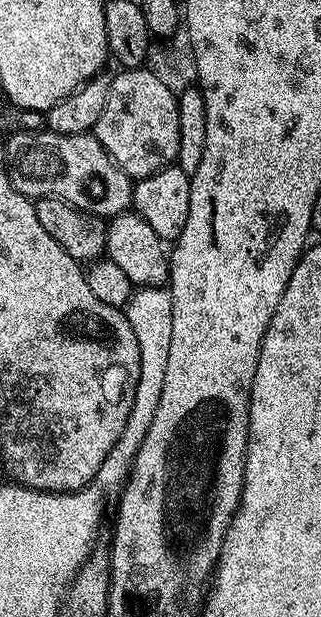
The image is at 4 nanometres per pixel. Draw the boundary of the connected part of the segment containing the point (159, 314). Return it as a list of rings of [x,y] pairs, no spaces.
[[[163,286],[142,287],[133,290],[126,304],[128,324],[140,351],[140,373],[136,381],[132,415],[118,437],[112,452],[104,458],[97,473],[95,482],[123,484],[132,466],[132,458],[138,453],[142,441],[146,437],[146,429],[150,429],[150,421],[154,421],[154,413],[158,409],[158,397],[164,380],[164,366],[170,349],[170,321],[172,320],[172,297]]]

